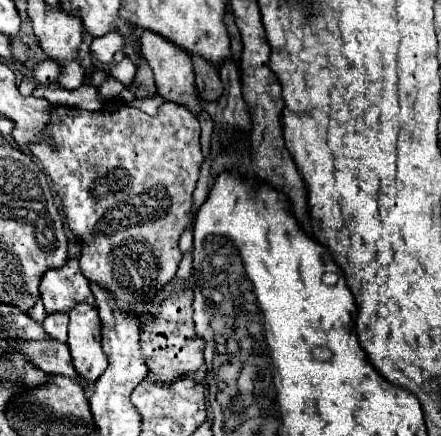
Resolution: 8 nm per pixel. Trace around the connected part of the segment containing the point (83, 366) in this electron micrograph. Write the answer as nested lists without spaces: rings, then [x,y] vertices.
[[[78,303],[70,313],[68,347],[74,369],[84,385],[94,385],[106,369],[106,353],[100,345],[98,309],[88,303]]]

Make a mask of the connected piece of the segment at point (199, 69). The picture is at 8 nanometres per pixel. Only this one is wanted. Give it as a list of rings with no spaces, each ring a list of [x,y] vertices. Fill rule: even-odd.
[[[192,55],[192,63],[194,63],[196,85],[198,85],[200,97],[204,101],[218,101],[222,97],[222,91],[224,91],[218,69],[212,67],[208,61],[204,61],[198,55]]]

